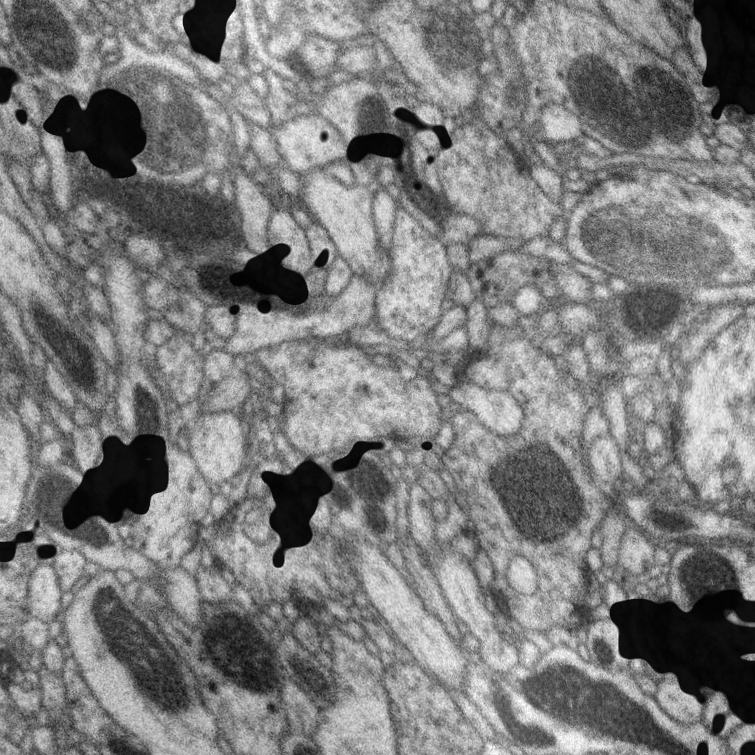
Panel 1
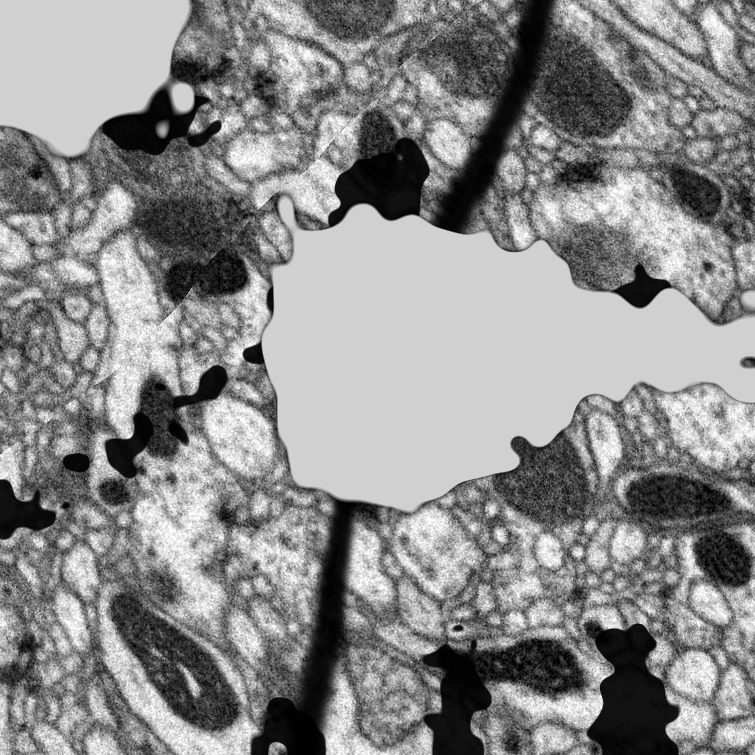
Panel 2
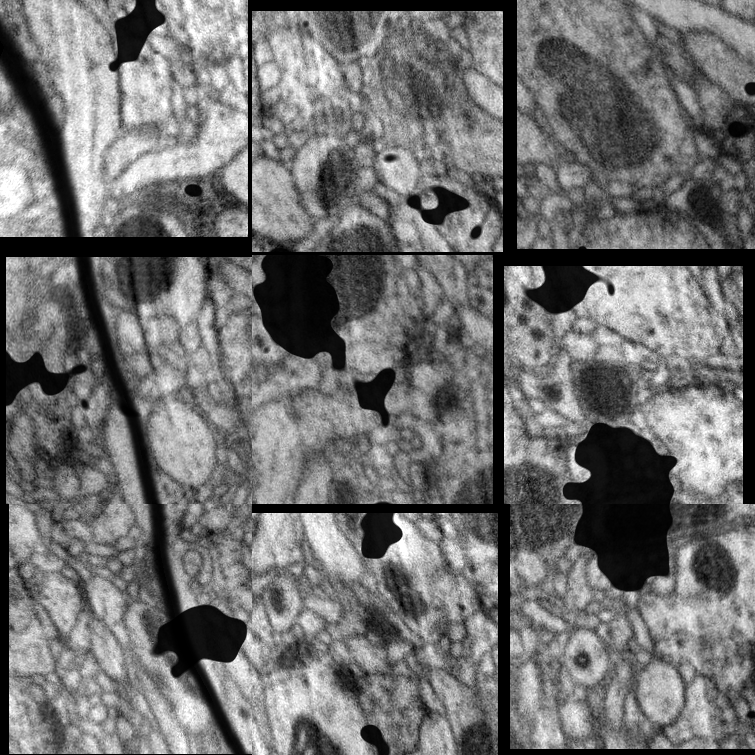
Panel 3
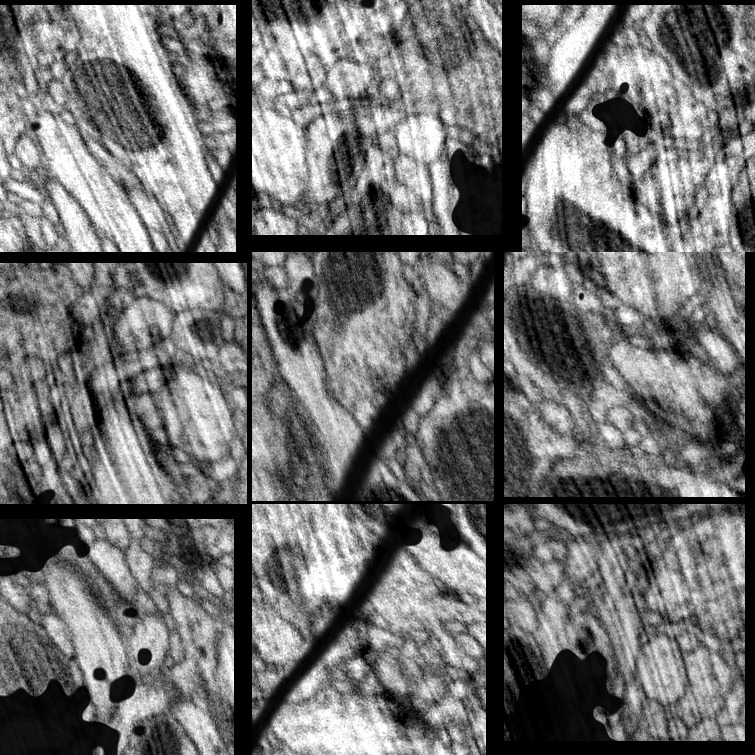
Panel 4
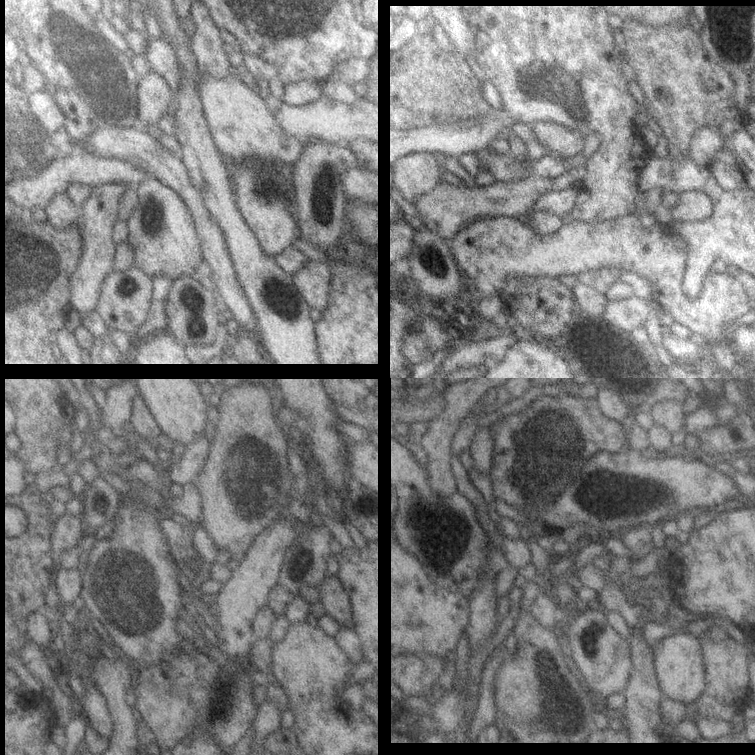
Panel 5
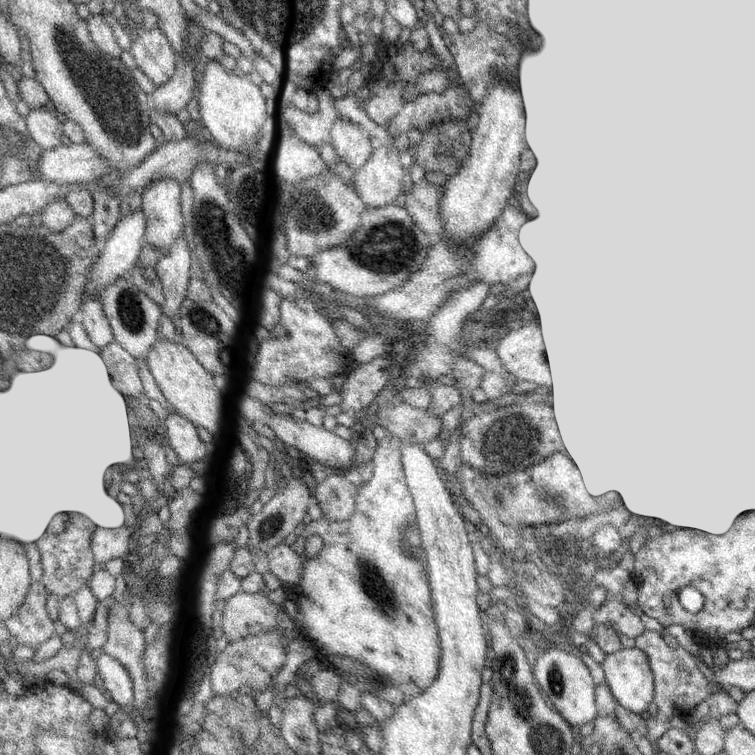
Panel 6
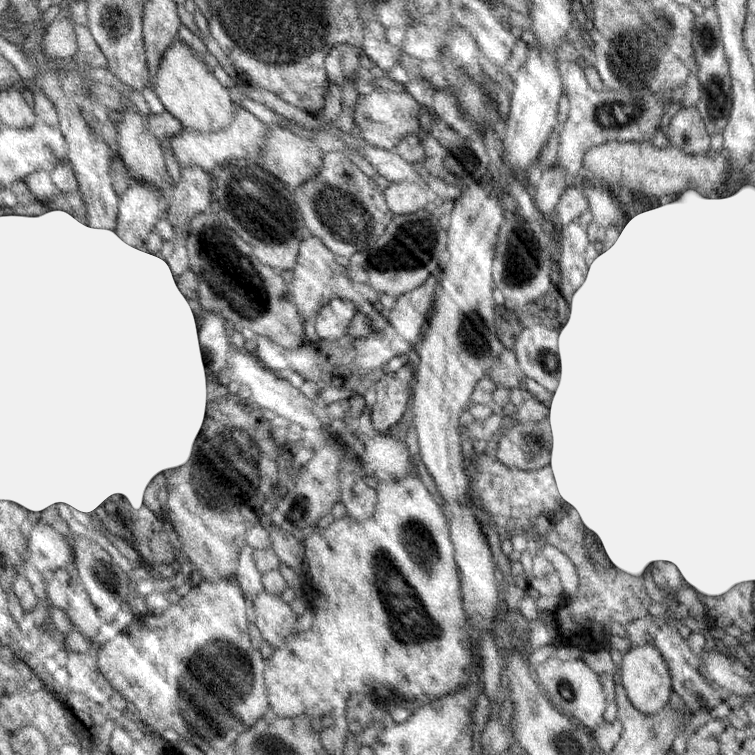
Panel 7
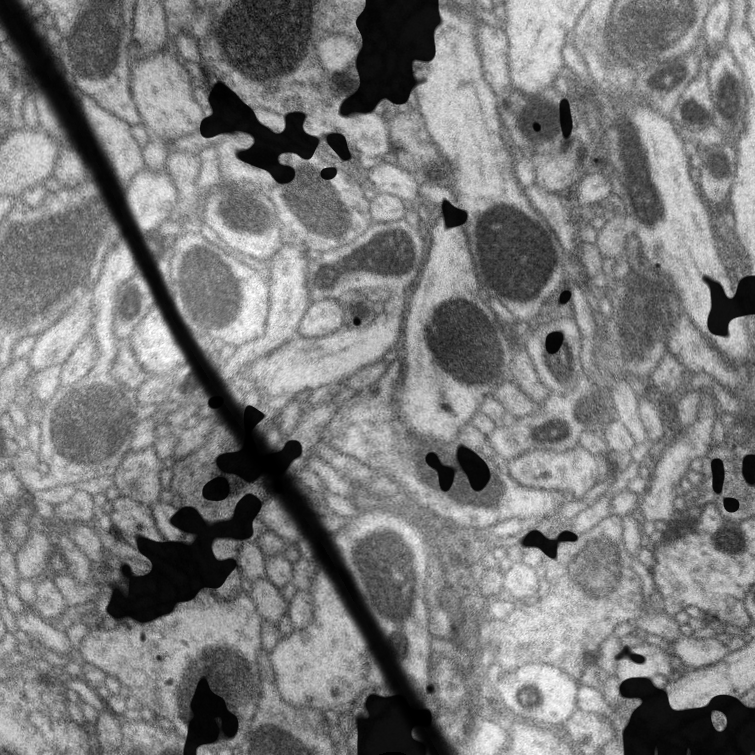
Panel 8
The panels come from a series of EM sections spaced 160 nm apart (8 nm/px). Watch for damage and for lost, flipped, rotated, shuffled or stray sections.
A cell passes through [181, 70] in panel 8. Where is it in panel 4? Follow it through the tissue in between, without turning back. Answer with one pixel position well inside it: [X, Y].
[268, 149]

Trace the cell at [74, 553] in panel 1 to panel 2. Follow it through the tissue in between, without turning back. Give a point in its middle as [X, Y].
[82, 571]

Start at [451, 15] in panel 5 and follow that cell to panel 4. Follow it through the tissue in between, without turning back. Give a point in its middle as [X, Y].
[494, 29]

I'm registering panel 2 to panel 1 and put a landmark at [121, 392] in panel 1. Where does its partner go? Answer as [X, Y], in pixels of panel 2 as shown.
[137, 371]

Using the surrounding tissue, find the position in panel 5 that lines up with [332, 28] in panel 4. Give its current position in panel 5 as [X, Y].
[316, 27]

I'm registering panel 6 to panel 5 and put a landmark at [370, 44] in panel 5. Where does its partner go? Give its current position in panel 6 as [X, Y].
[355, 45]

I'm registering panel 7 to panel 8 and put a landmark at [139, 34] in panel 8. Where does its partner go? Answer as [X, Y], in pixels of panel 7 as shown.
[154, 8]

